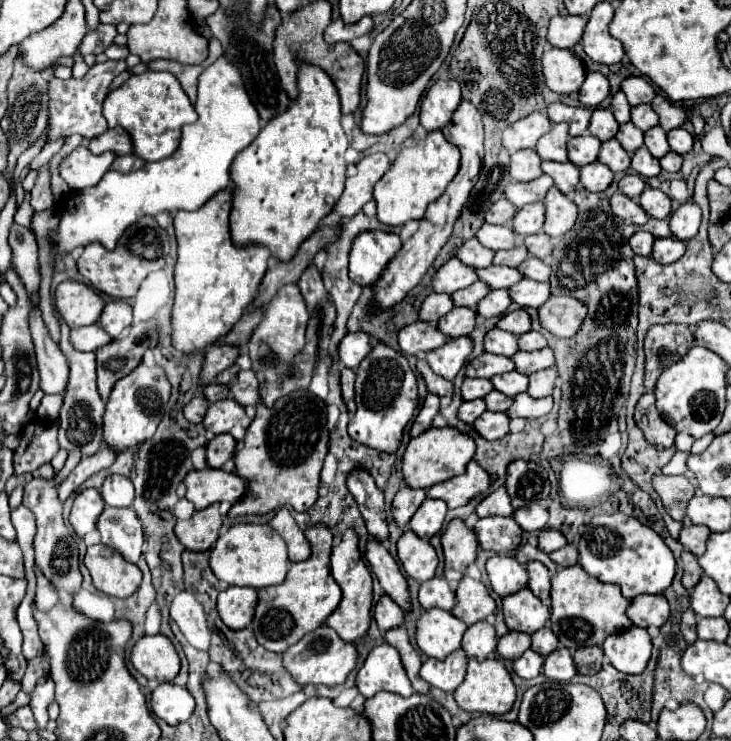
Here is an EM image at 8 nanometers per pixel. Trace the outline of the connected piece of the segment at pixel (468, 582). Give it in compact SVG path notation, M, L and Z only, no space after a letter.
M463 576L463 580L459 582L457 602L455 602L455 608L451 610L451 614L461 618L467 626L471 626L477 620L485 620L493 612L495 612L495 602L489 596L483 582Z

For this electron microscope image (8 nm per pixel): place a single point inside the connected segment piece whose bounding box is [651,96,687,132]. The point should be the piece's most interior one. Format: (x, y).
(670, 117)

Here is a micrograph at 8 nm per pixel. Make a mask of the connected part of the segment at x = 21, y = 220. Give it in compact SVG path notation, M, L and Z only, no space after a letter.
M25 194L25 200L23 200L21 208L15 214L15 222L21 224L21 226L25 226L25 228L29 228L29 230L33 230L31 228L31 220L33 220L33 208L29 204L29 194Z

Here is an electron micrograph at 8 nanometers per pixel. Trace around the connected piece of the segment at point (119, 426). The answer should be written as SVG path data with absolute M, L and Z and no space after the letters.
M139 364L131 374L121 378L121 382L117 382L117 386L113 386L111 390L103 416L103 442L119 454L127 448L139 446L141 442L153 438L165 414L165 404L169 402L169 396L171 396L171 384L165 372L159 366Z

